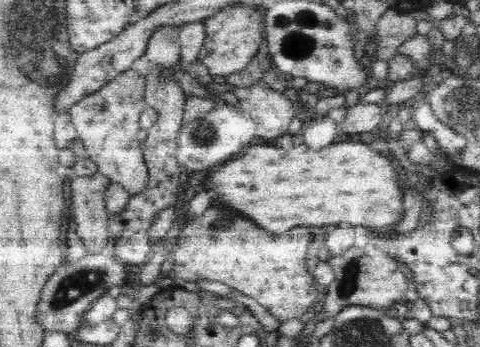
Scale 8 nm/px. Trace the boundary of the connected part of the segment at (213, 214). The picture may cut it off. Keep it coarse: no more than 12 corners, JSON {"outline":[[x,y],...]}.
{"outline":[[209,207],[167,257],[281,323],[316,309],[305,227],[271,235]]}

